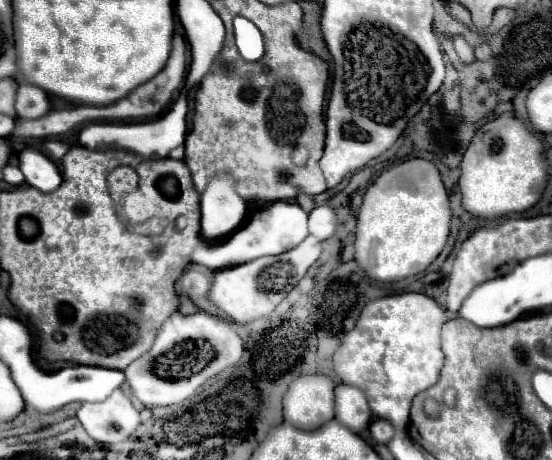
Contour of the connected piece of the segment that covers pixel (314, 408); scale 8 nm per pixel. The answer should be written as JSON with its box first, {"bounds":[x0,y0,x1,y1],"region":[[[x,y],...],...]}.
{"bounds":[284,375,334,429],"region":[[[302,375],[292,381],[284,395],[284,421],[298,429],[314,429],[334,417],[334,381],[326,375]]]}

